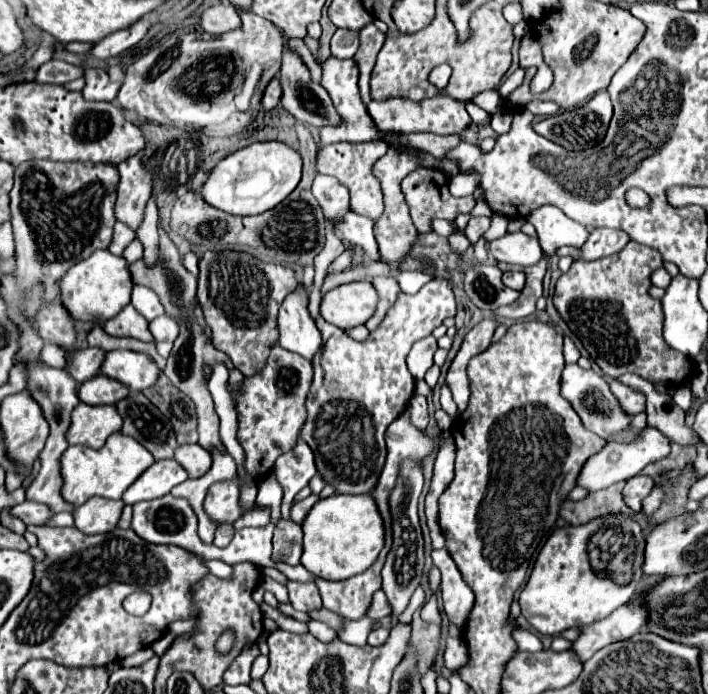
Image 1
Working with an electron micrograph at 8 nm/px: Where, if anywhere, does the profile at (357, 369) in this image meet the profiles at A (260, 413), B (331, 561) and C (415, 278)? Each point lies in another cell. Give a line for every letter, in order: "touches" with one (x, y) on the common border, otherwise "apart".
A: touches (305, 397)
B: touches (352, 494)
C: touches (418, 291)

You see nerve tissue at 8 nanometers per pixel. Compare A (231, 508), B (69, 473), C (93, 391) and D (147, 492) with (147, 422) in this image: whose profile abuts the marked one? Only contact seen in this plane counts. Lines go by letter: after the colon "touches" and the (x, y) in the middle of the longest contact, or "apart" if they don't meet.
A: apart
B: touches (139, 443)
C: touches (123, 398)
D: touches (163, 459)

